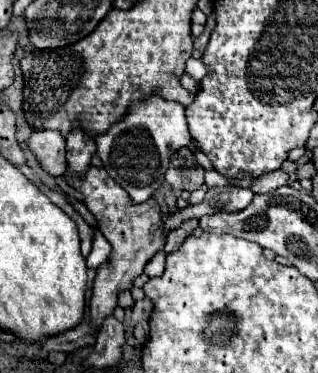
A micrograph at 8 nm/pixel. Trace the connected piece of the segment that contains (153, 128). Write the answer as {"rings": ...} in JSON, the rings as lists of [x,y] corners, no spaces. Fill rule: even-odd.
{"rings":[[[156,94],[134,100],[118,122],[96,136],[98,156],[102,158],[104,168],[110,176],[114,176],[116,182],[120,182],[120,186],[124,186],[134,202],[144,202],[158,190],[158,186],[164,182],[168,158],[174,150],[188,146],[190,142],[192,136],[188,132],[184,106]]]}

